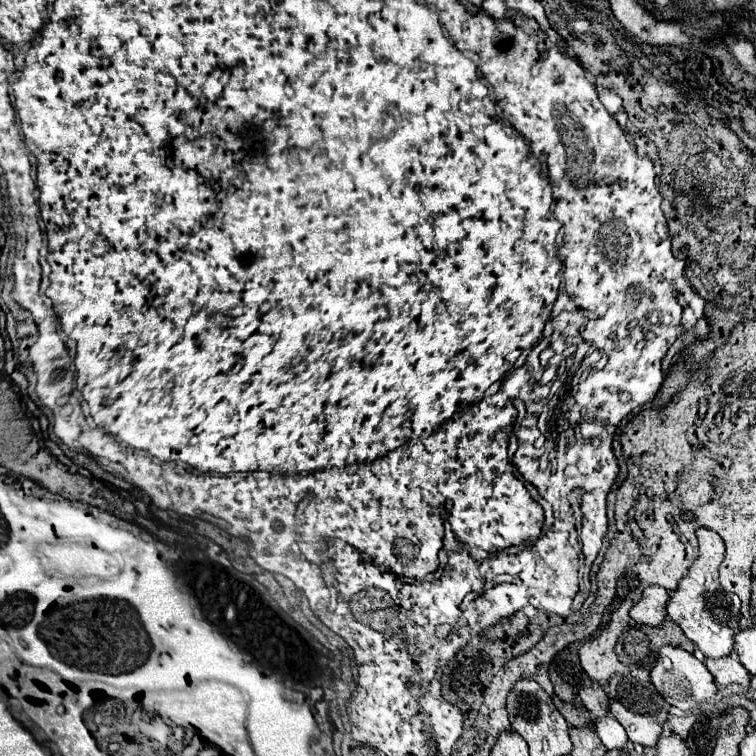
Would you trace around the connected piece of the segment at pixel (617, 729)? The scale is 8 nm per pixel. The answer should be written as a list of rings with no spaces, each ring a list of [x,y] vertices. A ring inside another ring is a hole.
[[[603,716],[595,718],[595,732],[599,734],[601,742],[613,750],[613,748],[623,748],[625,742],[629,740],[625,734],[625,728],[613,718],[613,716]]]

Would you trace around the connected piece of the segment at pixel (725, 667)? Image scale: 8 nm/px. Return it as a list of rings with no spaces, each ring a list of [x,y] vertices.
[[[735,654],[733,656],[727,656],[727,658],[719,658],[719,660],[705,658],[703,664],[713,674],[713,678],[715,678],[717,684],[721,684],[721,686],[737,684],[737,686],[745,686],[745,690],[749,688],[751,676],[743,668],[743,664],[739,664],[739,658]]]

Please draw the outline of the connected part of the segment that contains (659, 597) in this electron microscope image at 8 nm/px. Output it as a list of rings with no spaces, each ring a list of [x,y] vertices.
[[[655,584],[647,586],[643,590],[641,600],[631,608],[631,618],[637,624],[647,624],[647,626],[659,626],[665,620],[665,606],[669,602],[669,592],[665,588],[659,588]]]

